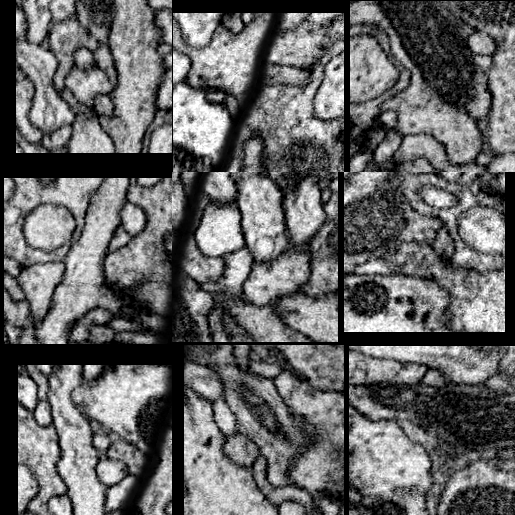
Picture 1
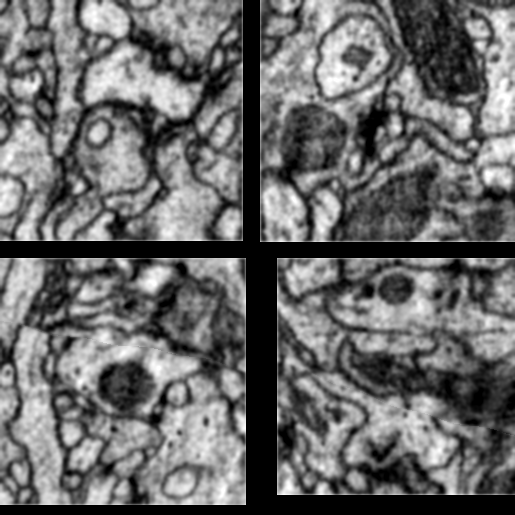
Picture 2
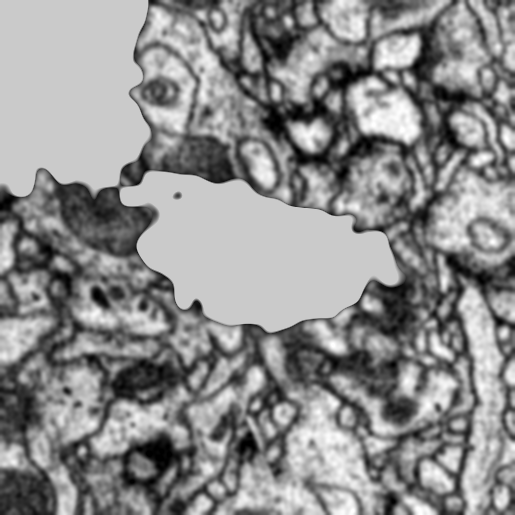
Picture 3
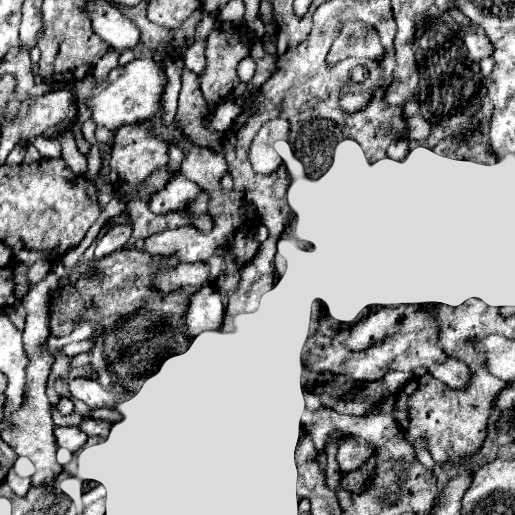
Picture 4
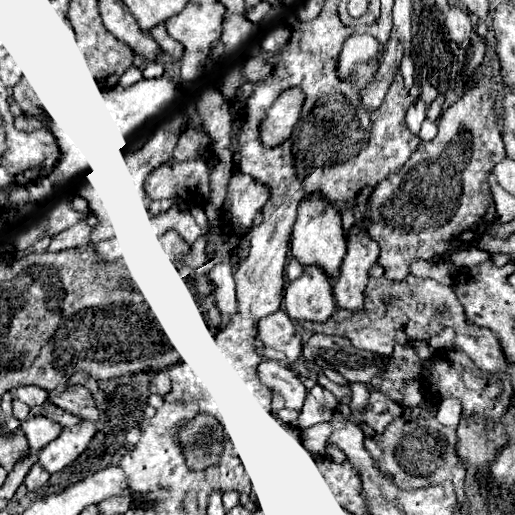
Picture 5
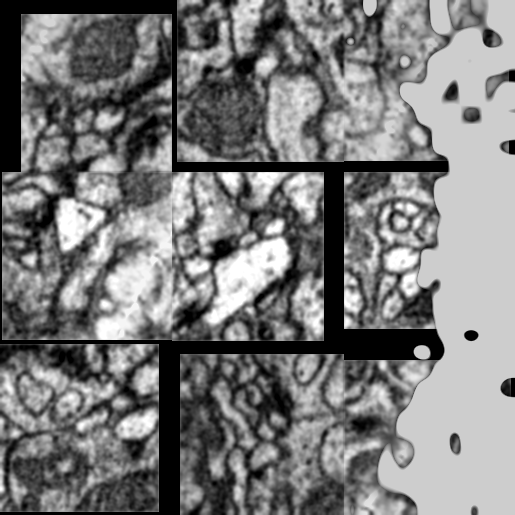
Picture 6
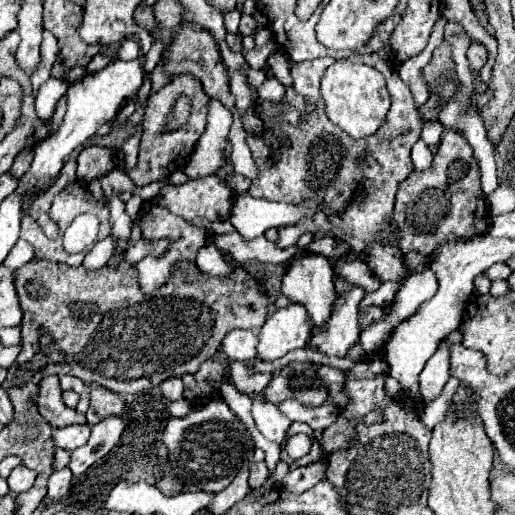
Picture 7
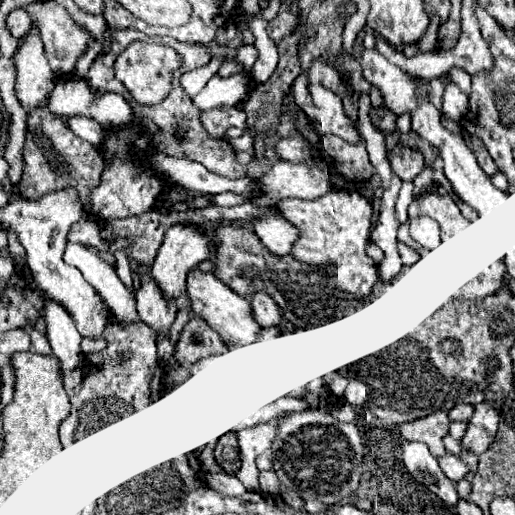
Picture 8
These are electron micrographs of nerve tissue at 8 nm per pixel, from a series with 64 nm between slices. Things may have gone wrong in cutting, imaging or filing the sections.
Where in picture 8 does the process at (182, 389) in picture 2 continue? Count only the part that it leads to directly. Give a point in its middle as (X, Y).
(356, 393)

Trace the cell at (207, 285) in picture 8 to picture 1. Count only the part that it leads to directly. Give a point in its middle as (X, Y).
(268, 281)

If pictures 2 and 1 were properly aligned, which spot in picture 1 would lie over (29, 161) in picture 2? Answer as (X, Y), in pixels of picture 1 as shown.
(84, 195)

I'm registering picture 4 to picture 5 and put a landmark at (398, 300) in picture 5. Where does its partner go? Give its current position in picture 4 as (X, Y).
(383, 325)

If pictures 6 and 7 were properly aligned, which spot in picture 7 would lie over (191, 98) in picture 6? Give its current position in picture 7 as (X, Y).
(353, 459)

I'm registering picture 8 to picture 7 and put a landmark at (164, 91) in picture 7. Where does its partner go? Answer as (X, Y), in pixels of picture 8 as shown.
(341, 90)

